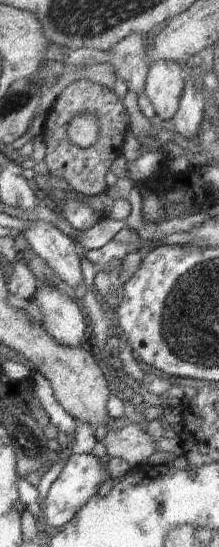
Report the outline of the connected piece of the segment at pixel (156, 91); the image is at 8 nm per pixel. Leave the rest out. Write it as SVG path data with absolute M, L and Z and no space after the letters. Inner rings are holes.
M175 61L150 64L144 91L161 119L171 119L177 113L179 97L183 93L183 68L184 65Z

